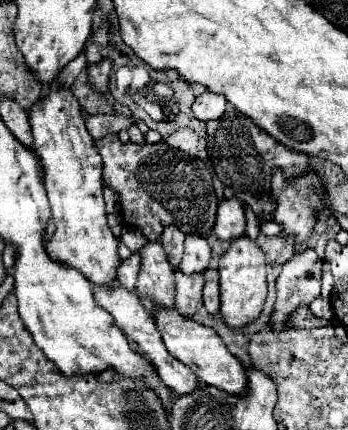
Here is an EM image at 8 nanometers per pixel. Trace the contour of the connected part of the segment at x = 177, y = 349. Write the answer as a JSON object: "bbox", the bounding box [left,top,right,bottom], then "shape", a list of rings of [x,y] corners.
{"bbox":[153,309,247,395],"shape":[[[173,309],[173,313],[153,313],[155,317],[155,323],[161,331],[161,337],[165,341],[165,347],[167,351],[179,359],[181,363],[185,363],[197,377],[203,385],[213,385],[229,395],[243,395],[247,393],[247,373],[245,373],[245,367],[241,365],[239,359],[235,359],[225,343],[221,341],[221,337],[211,329],[211,327],[205,327],[205,325],[199,325],[195,323],[193,319],[187,319],[187,317],[181,317],[181,313],[177,313],[177,309]]]}

